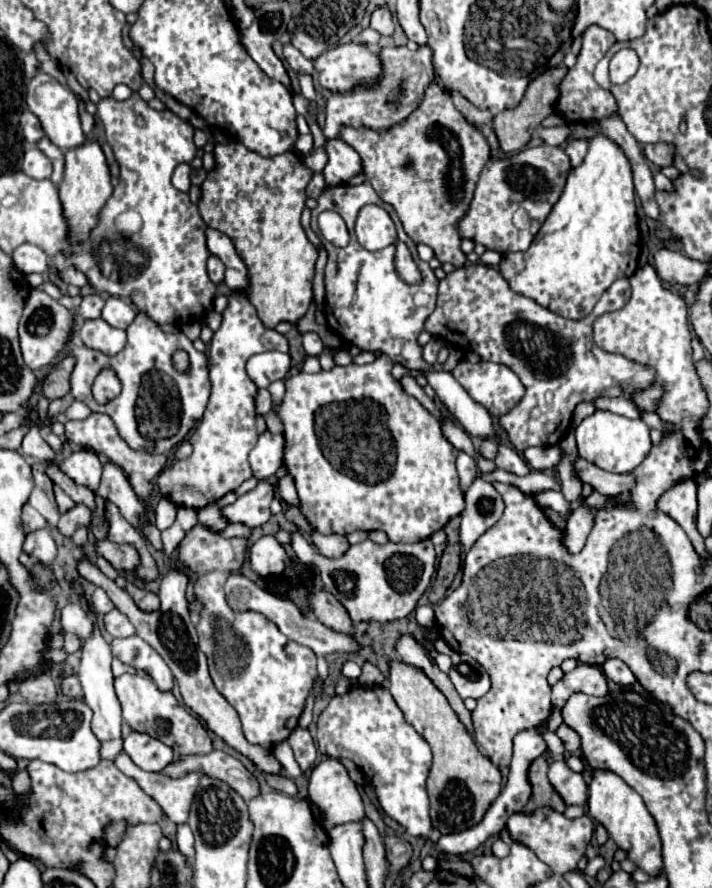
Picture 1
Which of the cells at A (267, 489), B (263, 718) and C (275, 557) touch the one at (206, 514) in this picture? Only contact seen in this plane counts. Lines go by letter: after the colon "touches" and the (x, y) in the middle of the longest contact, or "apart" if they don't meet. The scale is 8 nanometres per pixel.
A: touches (224, 515)
B: touches (208, 529)
C: apart

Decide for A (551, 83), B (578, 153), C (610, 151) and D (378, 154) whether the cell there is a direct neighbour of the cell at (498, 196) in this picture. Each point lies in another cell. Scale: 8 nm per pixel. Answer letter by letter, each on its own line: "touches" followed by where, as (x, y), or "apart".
A: touches (520, 149)
B: touches (567, 155)
C: touches (545, 218)
D: touches (471, 200)

